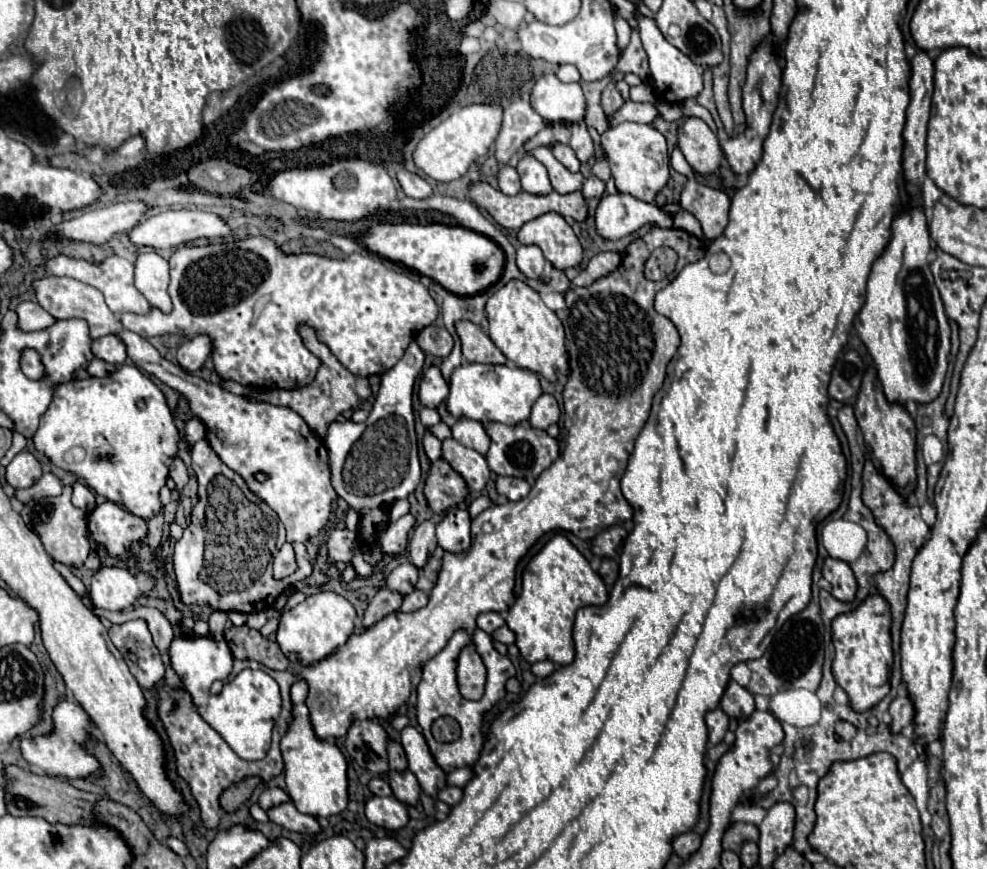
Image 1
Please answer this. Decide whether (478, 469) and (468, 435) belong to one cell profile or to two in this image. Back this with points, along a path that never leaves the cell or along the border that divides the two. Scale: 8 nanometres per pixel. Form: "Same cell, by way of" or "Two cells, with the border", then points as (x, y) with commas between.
Two cells, with the border (452, 438), (465, 447), (475, 449), (475, 451), (485, 456)

